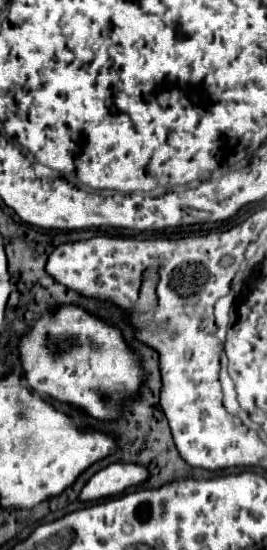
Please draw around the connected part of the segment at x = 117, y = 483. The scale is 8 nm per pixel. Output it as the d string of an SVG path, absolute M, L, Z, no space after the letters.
M120 462L110 464L88 480L88 484L80 492L80 500L94 502L94 500L122 494L124 490L128 490L132 486L144 484L148 480L148 476L150 476L148 468L144 468L140 464L120 464Z

